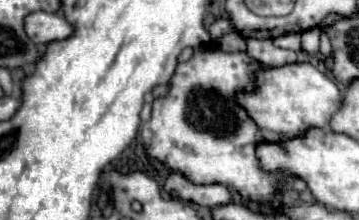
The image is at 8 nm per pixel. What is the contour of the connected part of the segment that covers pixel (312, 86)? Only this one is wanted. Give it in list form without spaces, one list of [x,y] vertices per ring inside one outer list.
[[[293,63],[259,73],[259,89],[255,89],[255,93],[243,93],[239,105],[251,113],[261,129],[273,131],[281,139],[295,139],[303,137],[313,127],[321,129],[329,123],[333,113],[341,107],[341,91],[311,63]]]

